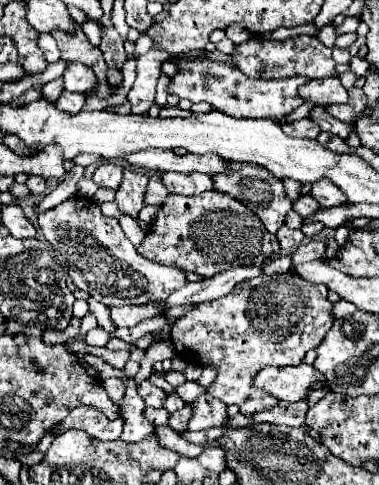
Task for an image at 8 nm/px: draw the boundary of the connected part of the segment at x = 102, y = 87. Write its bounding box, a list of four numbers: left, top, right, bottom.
[51,20,111,98]

